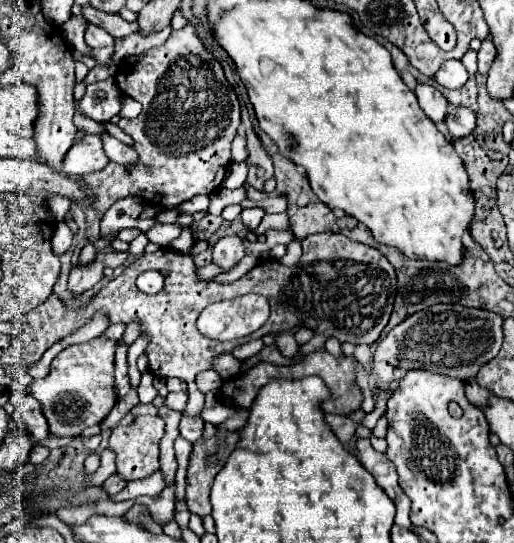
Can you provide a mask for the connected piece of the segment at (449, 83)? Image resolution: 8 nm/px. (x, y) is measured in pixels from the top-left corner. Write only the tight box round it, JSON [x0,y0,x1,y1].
[434,60,468,90]

